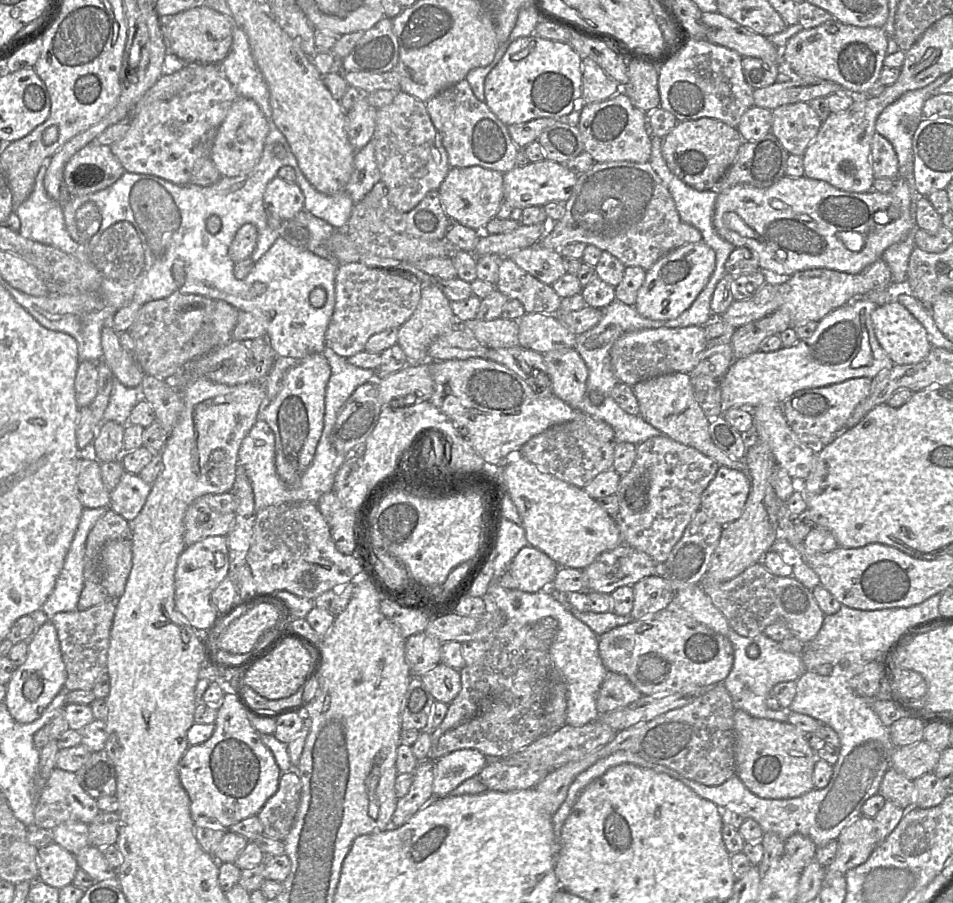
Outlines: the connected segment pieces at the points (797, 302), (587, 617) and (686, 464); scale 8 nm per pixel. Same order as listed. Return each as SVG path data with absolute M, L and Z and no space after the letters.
M879 258L859 273L849 274L827 268L814 268L797 272L781 284L783 306L788 311L792 327L809 321L819 322L831 311L852 302L855 296L863 296L869 291L885 290L892 284L891 271L886 262Z
M551 589L551 591L577 619L586 624L597 636L601 636L613 628L626 625L634 621L630 614L621 616L613 611L605 613L594 613L592 611L580 612L568 603L567 594L556 593L553 589Z
M666 435L647 439L636 446L636 457L630 471L621 476L618 490L618 512L614 517L622 543L648 554L657 564L664 563L685 528L700 509L701 495L715 477L720 465L693 447L676 442Z

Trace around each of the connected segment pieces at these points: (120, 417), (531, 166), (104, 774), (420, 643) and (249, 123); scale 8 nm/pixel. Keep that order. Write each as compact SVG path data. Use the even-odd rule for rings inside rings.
M115 376L108 406L104 411L104 421L114 421L127 425L133 407L141 399L140 390L125 387Z
M549 159L539 162L530 162L527 166L516 166L512 170L503 173L504 201L514 209L525 209L530 206L541 206L550 202L566 202L574 189L577 181L575 173Z
M105 750L91 752L89 759L75 774L81 787L95 800L116 795L116 771Z
M425 632L406 639L405 656L413 676L420 677L441 663L442 644Z
M237 96L219 126L211 147L210 159L220 175L236 177L249 172L262 155L268 132L268 122L258 104Z

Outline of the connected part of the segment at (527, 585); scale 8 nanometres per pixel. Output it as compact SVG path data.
M527 545L511 560L507 571L516 579L518 590L535 593L551 586L559 568L547 554Z

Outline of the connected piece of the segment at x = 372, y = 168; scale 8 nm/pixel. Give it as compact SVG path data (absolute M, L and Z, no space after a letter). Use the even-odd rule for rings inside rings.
M371 139L354 156L353 170L346 185L346 192L350 195L353 203L357 203L380 179L380 171L375 158L375 147Z

